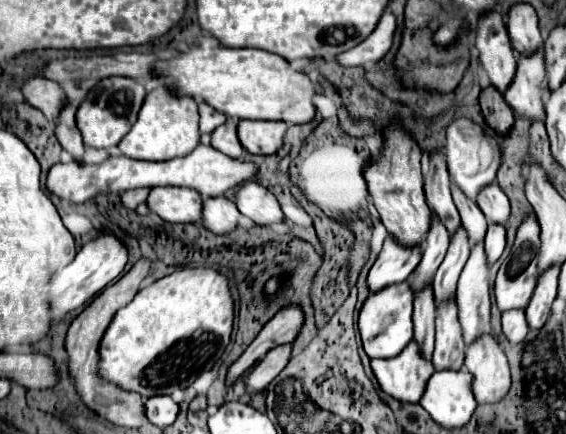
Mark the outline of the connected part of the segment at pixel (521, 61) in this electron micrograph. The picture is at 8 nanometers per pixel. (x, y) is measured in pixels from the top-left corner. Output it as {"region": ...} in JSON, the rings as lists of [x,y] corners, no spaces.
{"region":[[[543,50],[533,56],[519,56],[517,58],[517,76],[509,90],[505,90],[505,100],[511,108],[531,120],[543,120],[545,108],[541,104],[541,82],[545,76],[545,60]]]}

